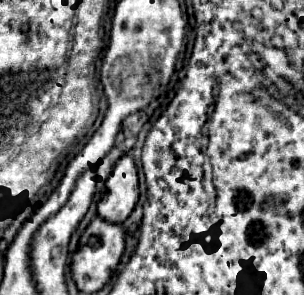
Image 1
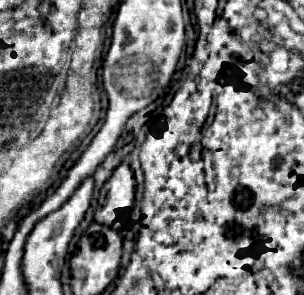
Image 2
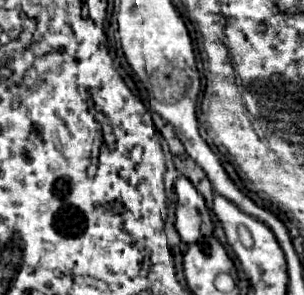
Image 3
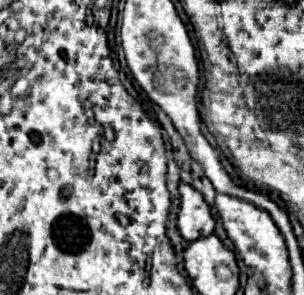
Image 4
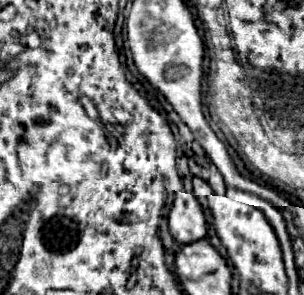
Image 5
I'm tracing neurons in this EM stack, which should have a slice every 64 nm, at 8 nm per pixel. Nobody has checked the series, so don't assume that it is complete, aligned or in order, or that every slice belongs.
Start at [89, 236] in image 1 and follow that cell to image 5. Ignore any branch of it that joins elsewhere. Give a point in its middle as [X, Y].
[203, 273]

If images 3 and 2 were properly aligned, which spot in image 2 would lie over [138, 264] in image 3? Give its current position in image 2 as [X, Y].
[164, 272]

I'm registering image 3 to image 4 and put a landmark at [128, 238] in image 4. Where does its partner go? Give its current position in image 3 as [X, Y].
[126, 228]

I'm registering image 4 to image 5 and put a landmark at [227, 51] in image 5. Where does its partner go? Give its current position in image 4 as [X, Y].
[218, 54]

